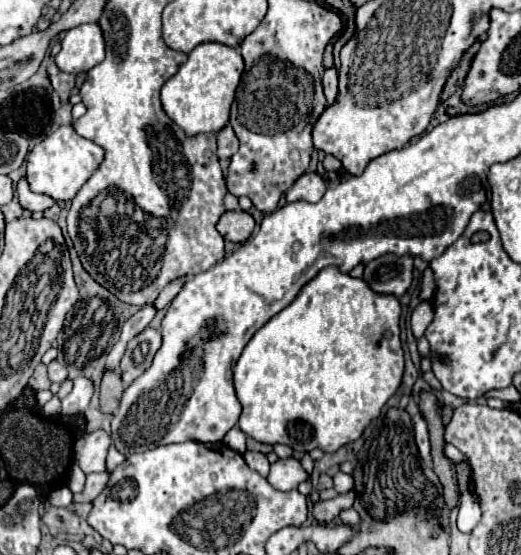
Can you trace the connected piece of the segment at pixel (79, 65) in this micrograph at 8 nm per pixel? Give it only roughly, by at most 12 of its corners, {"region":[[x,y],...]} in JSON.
{"region":[[97,24],[65,32],[55,56],[63,72],[87,72],[105,58]]}

